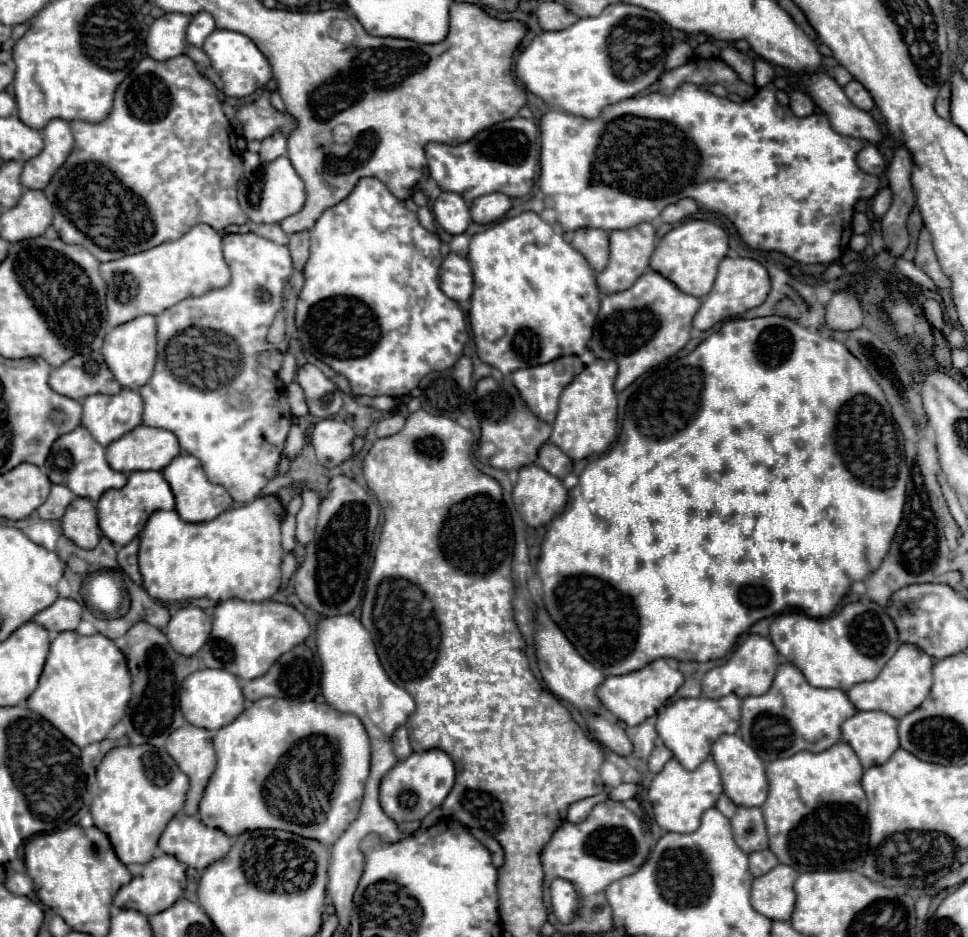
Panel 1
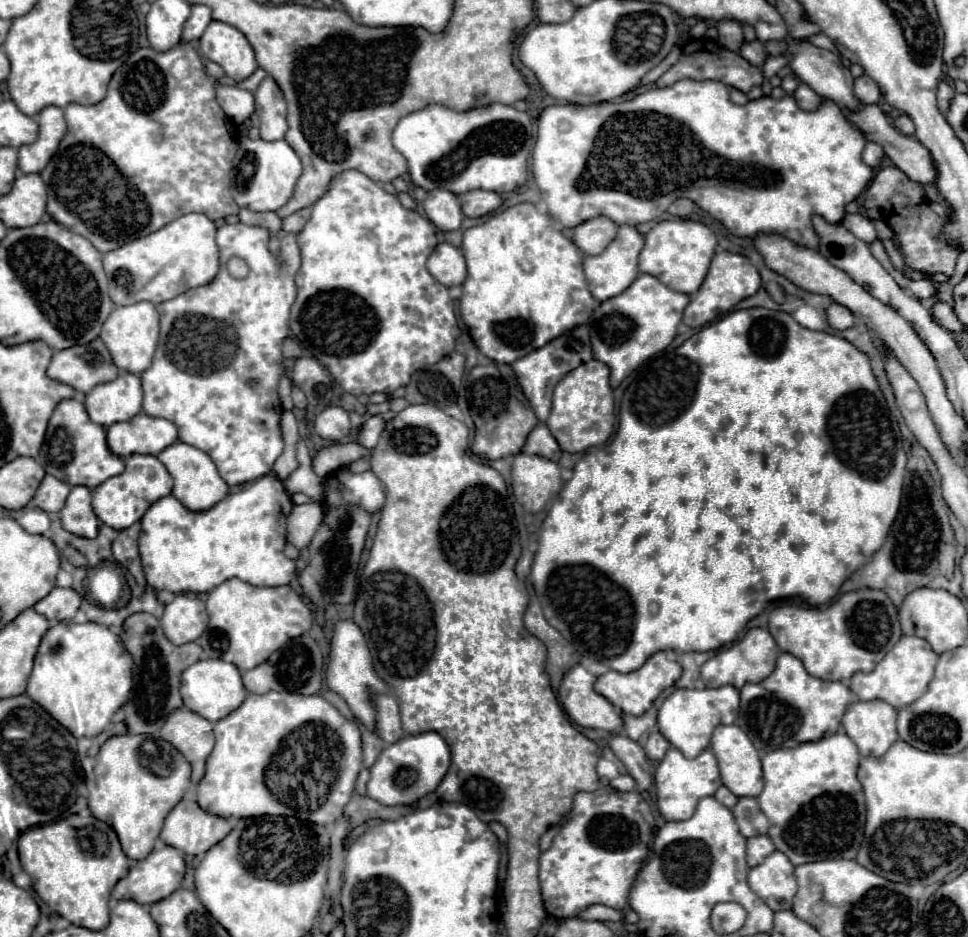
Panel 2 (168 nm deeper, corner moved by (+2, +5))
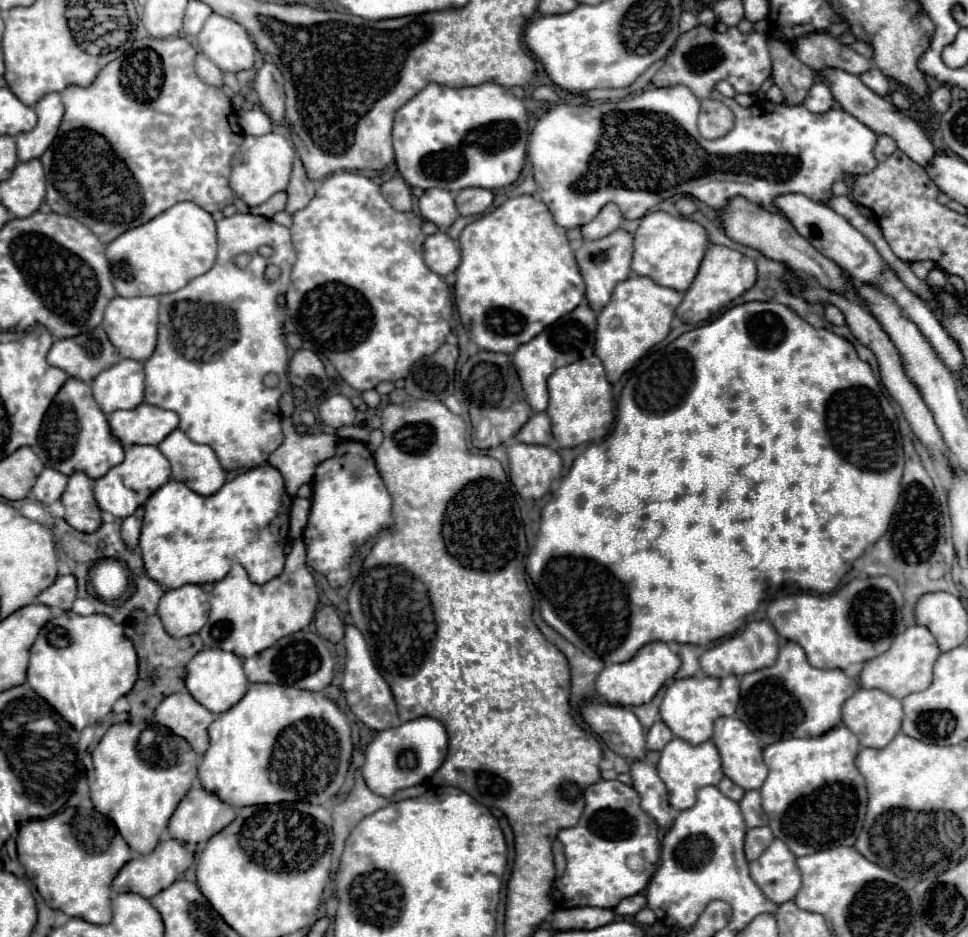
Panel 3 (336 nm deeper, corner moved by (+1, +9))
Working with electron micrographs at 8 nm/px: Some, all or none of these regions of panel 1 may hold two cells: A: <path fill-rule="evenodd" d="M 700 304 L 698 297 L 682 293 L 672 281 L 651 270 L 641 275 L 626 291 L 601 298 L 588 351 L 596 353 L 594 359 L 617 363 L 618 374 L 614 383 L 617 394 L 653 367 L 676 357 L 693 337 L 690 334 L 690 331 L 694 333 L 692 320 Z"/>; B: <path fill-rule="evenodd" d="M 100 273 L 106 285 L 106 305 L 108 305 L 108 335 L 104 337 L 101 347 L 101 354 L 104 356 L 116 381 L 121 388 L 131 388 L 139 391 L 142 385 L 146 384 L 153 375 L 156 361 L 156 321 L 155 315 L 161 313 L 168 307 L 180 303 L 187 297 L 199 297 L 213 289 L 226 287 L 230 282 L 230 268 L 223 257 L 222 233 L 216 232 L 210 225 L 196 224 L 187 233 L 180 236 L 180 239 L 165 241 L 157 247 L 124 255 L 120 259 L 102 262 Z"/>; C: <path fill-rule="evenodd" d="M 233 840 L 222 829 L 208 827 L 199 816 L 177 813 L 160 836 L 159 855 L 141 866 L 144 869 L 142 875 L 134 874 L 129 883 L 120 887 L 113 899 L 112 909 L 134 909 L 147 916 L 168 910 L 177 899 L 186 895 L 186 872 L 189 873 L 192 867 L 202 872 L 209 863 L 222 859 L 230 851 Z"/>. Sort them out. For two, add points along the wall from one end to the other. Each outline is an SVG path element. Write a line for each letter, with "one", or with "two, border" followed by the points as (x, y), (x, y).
A: one
B: two, border (154, 316), (149, 313), (140, 314), (110, 327)
C: two, border (160, 853), (172, 854), (189, 869)

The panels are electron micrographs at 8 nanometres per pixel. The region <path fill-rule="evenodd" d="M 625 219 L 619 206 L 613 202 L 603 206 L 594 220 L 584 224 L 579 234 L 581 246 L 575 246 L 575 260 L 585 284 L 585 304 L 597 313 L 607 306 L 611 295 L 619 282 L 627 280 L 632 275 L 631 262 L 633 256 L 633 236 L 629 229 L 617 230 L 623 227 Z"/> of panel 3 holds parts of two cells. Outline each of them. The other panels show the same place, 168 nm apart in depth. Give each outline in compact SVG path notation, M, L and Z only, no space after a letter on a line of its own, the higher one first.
M611 202L603 206L594 220L583 225L579 236L581 239L599 240L611 232L615 232L617 228L623 227L624 224L625 219L619 206Z
M629 229L615 230L599 240L580 240L581 246L575 246L575 260L585 284L585 304L597 313L607 306L611 295L619 282L627 280L632 275L631 262L633 256L633 236Z

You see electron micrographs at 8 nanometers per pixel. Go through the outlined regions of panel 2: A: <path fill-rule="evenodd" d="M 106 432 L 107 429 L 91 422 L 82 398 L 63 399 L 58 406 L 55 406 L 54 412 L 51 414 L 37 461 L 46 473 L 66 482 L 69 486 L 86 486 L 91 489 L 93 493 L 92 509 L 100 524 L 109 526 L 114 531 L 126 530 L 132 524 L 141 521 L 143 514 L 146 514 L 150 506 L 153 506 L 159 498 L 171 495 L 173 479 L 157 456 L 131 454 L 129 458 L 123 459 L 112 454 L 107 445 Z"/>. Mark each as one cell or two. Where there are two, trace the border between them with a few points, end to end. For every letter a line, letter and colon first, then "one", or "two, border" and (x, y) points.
A: two, border (125, 459), (124, 469), (119, 474), (108, 477), (92, 490)

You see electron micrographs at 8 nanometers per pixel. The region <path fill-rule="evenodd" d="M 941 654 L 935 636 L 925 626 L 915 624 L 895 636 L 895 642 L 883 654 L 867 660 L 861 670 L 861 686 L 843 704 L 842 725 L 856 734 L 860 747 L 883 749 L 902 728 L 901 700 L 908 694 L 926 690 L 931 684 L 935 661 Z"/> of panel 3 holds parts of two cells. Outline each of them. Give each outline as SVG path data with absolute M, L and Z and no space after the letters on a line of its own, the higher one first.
M919 624L909 626L905 632L895 636L895 642L892 642L887 651L863 664L861 686L883 690L895 698L906 698L908 694L926 690L931 684L935 661L939 654L941 649L930 630Z
M859 688L843 704L842 725L847 726L847 729L856 734L860 747L883 749L901 731L902 718L903 708L901 708L901 700L897 700L891 694L876 688Z

